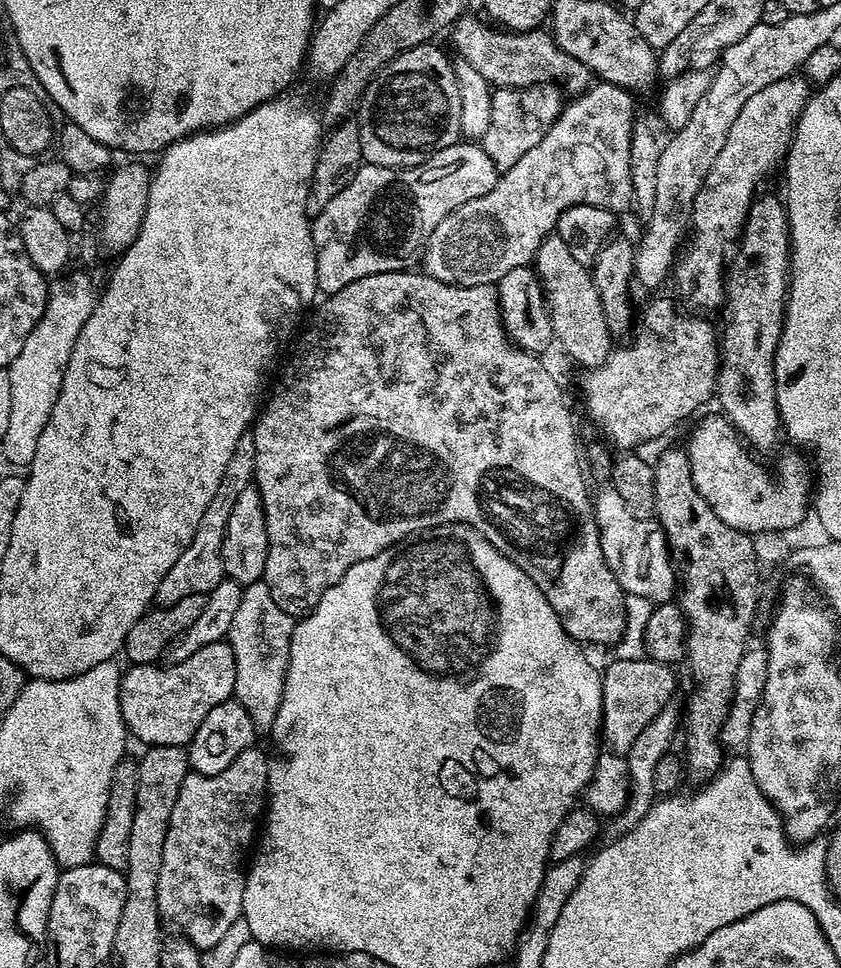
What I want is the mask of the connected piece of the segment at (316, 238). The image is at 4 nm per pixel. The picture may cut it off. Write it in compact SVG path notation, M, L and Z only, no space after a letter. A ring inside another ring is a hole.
M457 142L443 148L441 152L435 152L433 156L420 165L419 168L383 168L382 166L374 166L373 164L364 164L358 170L358 174L354 174L354 182L350 182L350 186L346 186L346 190L342 190L342 194L337 194L334 198L330 198L330 202L326 202L326 210L322 210L312 220L312 241L316 247L316 287L321 293L331 294L342 290L342 286L346 286L350 282L354 282L358 278L366 278L366 274L382 274L383 272L403 272L413 267L412 259L419 257L424 251L424 245L428 243L428 235L432 233L434 228L438 226L438 222L442 222L442 218L446 218L446 214L450 214L454 210L458 210L458 206L462 206L466 202L470 202L470 198L482 198L482 194L490 194L490 190L494 190L498 179L498 170L494 166L494 162L486 154L486 150L476 142Z

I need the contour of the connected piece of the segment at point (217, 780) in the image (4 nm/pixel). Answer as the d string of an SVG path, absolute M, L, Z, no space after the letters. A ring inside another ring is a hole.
M260 746L242 750L242 754L238 754L238 758L234 758L234 762L222 770L222 774L189 771L182 782L182 790L178 790L178 802L174 802L174 814L170 814L170 826L166 830L162 850L158 906L161 917L167 923L169 920L180 931L177 933L195 948L207 950L222 942L222 934L232 931L232 927L241 919L246 857L258 836L258 825L266 808L267 790L268 756Z

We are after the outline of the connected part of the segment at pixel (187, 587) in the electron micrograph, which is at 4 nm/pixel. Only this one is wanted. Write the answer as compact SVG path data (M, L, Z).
M245 434L238 442L230 462L226 462L226 474L222 474L222 482L218 486L218 494L206 506L206 514L202 514L202 522L198 522L198 530L194 530L194 538L186 550L170 566L170 574L158 582L155 603L163 606L182 602L190 594L211 594L218 586L218 582L225 580L224 563L222 562L222 542L226 534L226 522L230 522L230 510L234 510L234 502L238 494L246 490L253 483L256 471L254 470L254 442L251 435Z

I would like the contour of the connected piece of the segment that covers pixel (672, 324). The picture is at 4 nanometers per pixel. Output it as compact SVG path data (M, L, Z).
M662 296L644 308L644 313L639 313L638 319L634 324L634 331L631 333L628 348L613 347L612 353L597 368L589 368L583 373L584 381L580 384L580 392L584 395L584 408L588 411L588 416L597 424L598 427L604 428L608 435L608 440L612 444L617 444L620 450L636 450L639 444L648 444L651 440L660 437L666 433L672 426L692 415L708 398L713 397L716 387L717 370L719 368L719 337L718 330L704 318L696 316L682 316L676 314L676 306L672 299Z

